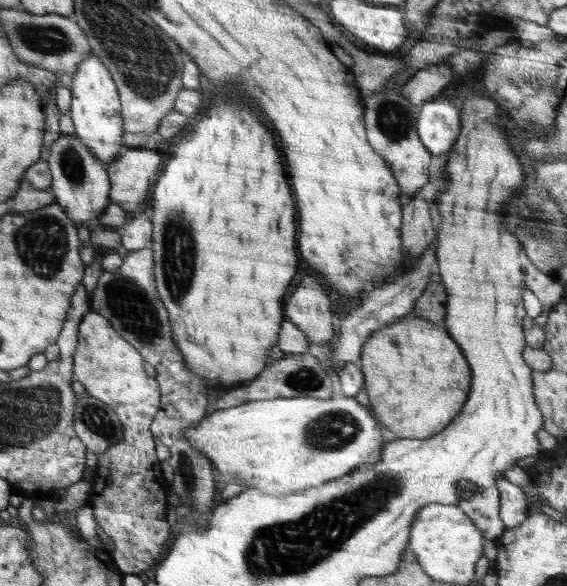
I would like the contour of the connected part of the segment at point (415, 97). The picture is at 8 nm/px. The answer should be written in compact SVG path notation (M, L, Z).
M448 64L435 65L413 72L411 80L404 84L399 92L408 103L422 106L442 95L452 76L452 69Z

